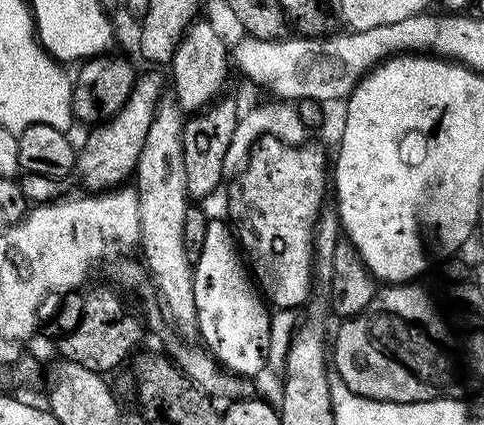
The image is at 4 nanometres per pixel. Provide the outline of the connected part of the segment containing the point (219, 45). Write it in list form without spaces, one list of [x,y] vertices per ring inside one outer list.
[[[197,19],[184,32],[170,62],[172,83],[176,87],[174,100],[181,110],[199,111],[207,109],[217,97],[225,92],[224,83],[230,69],[230,49],[224,46],[220,33],[205,19]]]

